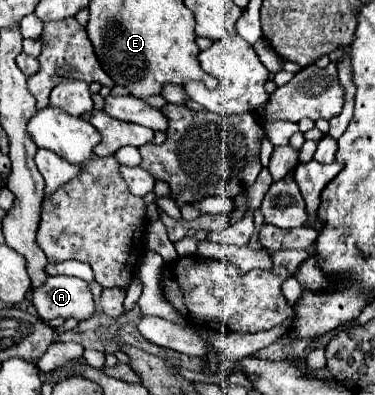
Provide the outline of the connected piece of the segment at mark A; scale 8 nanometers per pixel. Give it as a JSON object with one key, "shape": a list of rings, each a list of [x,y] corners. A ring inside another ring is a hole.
{"shape":[[[49,276],[41,288],[31,292],[31,302],[45,322],[51,318],[89,320],[95,314],[89,284],[73,276]]]}

